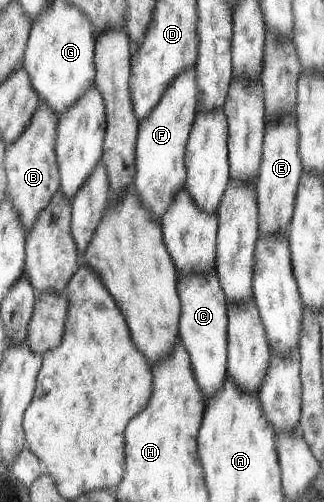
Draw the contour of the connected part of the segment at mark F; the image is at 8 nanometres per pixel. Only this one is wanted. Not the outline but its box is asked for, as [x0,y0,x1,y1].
[133,68,200,220]

